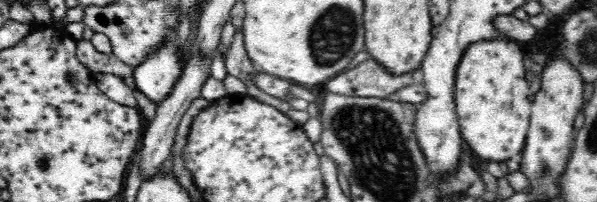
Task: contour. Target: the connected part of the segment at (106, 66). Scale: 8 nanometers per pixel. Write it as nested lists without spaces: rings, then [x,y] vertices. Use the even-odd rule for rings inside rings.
[[[80,39],[76,41],[79,62],[87,67],[92,74],[107,73],[124,79],[133,75],[133,66],[126,64],[116,57],[114,52],[100,53],[90,43],[90,40]]]

